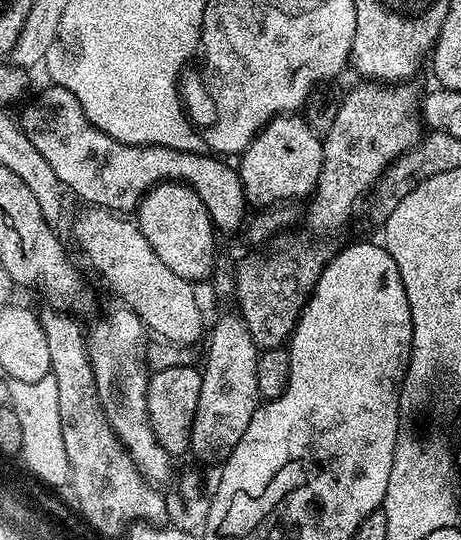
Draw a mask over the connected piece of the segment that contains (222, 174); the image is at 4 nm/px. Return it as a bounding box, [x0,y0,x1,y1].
[19,83,247,234]

